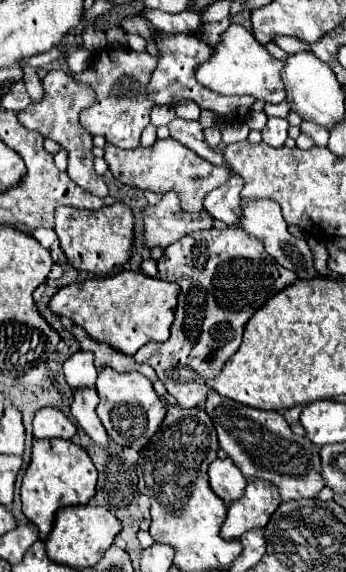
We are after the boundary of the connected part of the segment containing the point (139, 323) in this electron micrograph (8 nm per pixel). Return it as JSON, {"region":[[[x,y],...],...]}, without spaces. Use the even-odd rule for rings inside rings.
{"region":[[[123,270],[115,276],[91,278],[61,288],[49,302],[49,308],[85,328],[95,342],[105,342],[107,346],[133,356],[141,346],[149,342],[165,342],[169,338],[177,294],[179,286],[173,282],[151,278],[143,272]]]}

